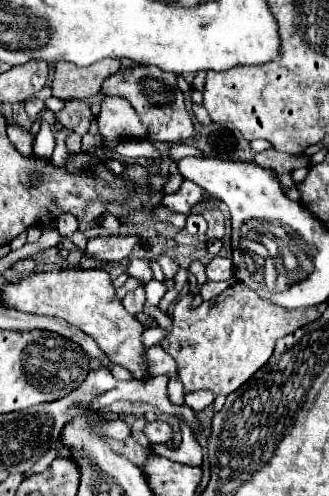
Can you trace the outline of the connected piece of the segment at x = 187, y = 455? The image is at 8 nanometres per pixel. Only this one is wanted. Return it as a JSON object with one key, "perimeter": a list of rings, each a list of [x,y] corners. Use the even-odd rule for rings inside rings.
{"perimeter":[[[180,419],[180,431],[182,431],[182,445],[176,449],[170,449],[166,445],[162,445],[166,453],[162,453],[160,456],[172,461],[180,461],[180,463],[188,463],[188,465],[200,467],[202,465],[202,447],[194,439],[194,433],[192,433],[190,425],[184,419]]]}

